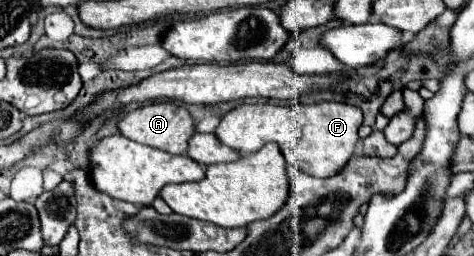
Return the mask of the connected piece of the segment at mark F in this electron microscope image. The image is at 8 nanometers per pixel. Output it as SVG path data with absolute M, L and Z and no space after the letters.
M326 101L314 105L272 105L272 103L242 103L228 111L214 135L228 147L240 153L258 151L264 143L278 143L284 159L306 171L312 177L336 175L352 157L358 143L358 127L362 111L354 105Z

